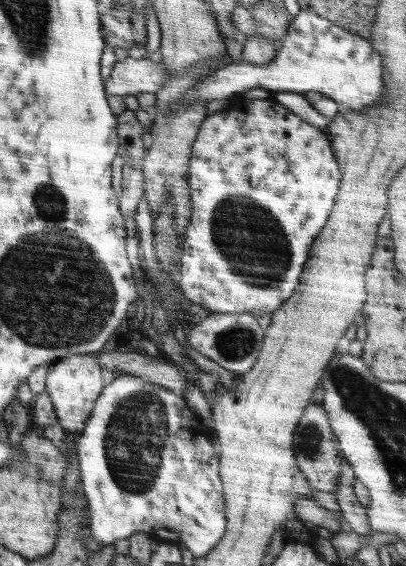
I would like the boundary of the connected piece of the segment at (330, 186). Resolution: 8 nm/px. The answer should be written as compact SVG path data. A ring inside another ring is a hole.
M273 97L208 115L198 134L188 167L192 211L176 284L187 300L211 313L277 311L299 286L311 244L326 225L339 191L341 172L331 142Z

